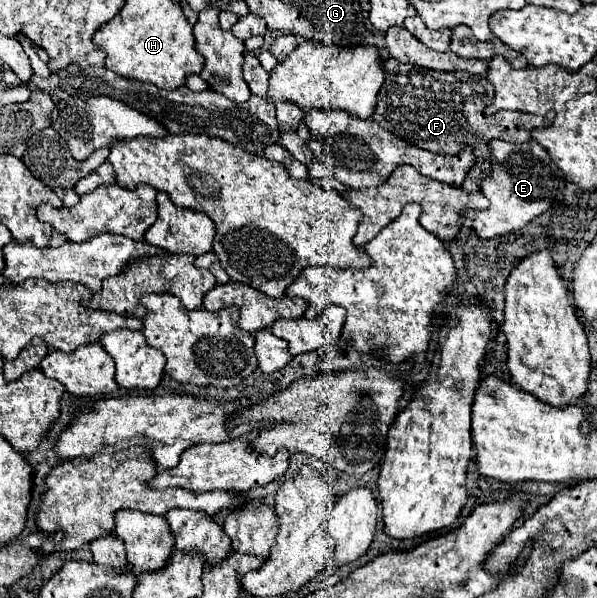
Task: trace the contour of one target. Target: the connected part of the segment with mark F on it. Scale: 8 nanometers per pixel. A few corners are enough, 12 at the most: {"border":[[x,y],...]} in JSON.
{"border":[[386,59],[372,119],[490,171],[488,79]]}

